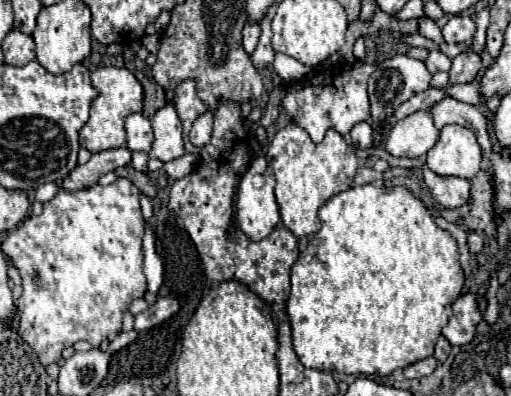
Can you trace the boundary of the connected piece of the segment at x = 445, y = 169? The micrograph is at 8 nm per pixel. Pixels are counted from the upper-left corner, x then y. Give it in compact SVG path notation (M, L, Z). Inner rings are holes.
M445 126L437 144L427 152L427 166L439 176L471 180L481 170L481 146L475 134L465 126Z

